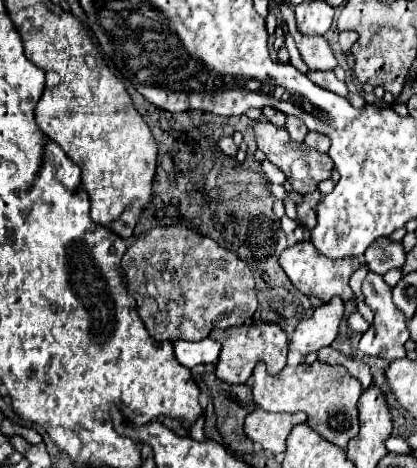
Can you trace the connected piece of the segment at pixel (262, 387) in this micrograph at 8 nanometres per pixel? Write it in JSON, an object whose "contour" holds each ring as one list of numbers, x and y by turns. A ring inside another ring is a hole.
{"contour":[[320,361,312,365,298,365,290,367,286,365,284,371,276,377,266,373,264,363,256,365,252,375,252,393,254,403,266,411,286,411,286,413,298,413,304,411,308,415,308,425,320,433,330,443,338,445,340,449,346,449,348,441,358,435,358,399,362,395,360,381,348,375,344,367,338,365,324,365]]}

